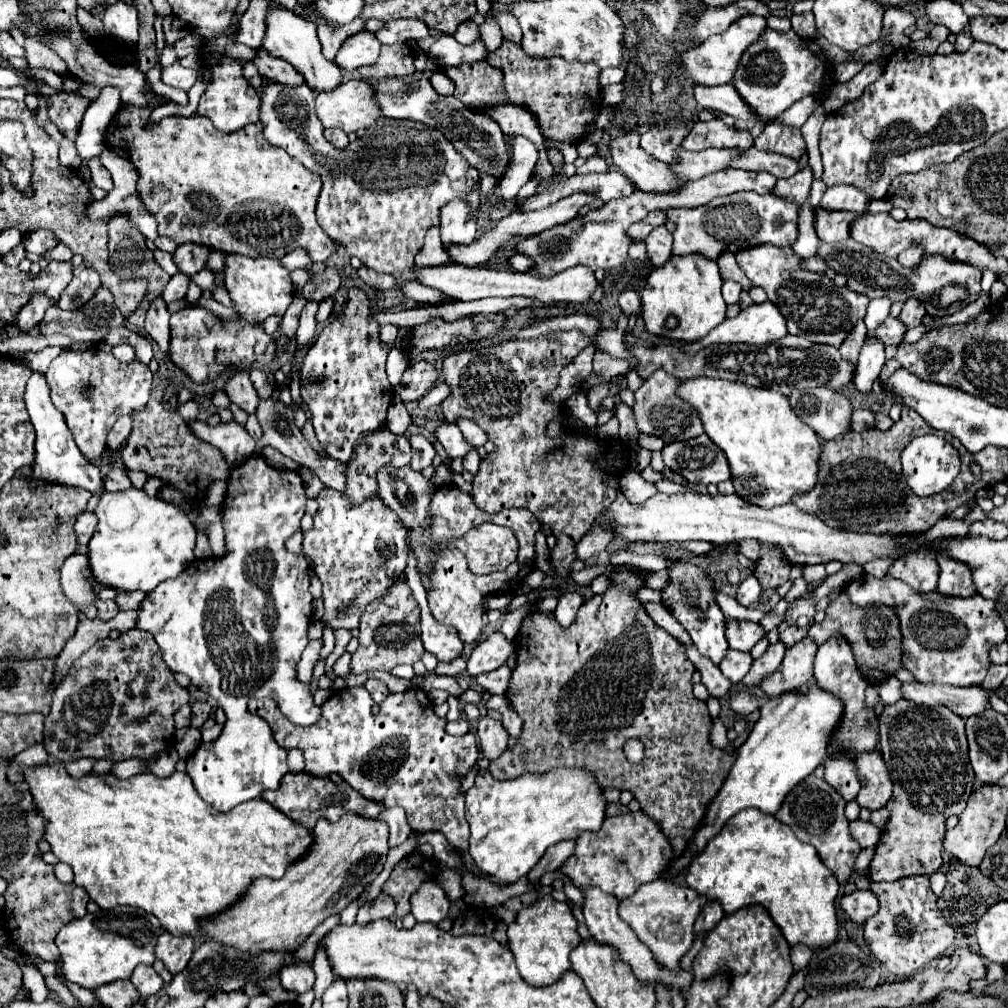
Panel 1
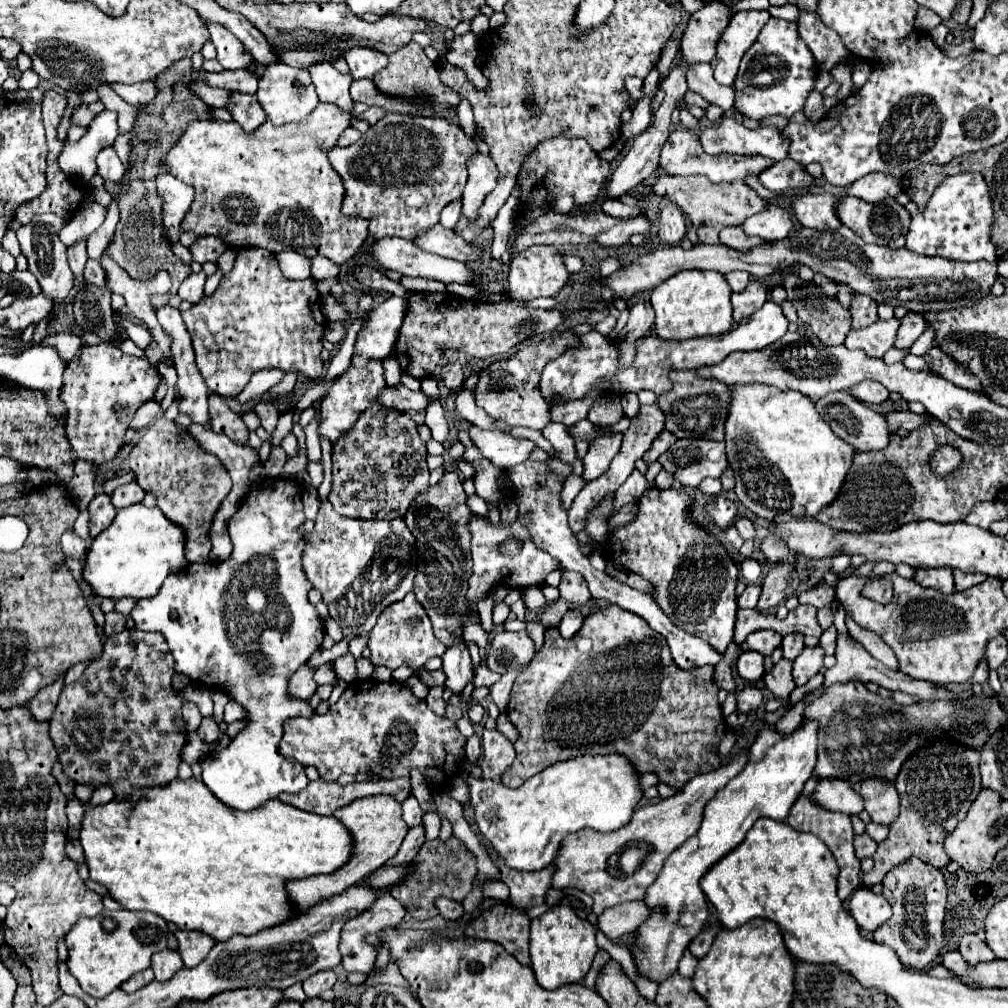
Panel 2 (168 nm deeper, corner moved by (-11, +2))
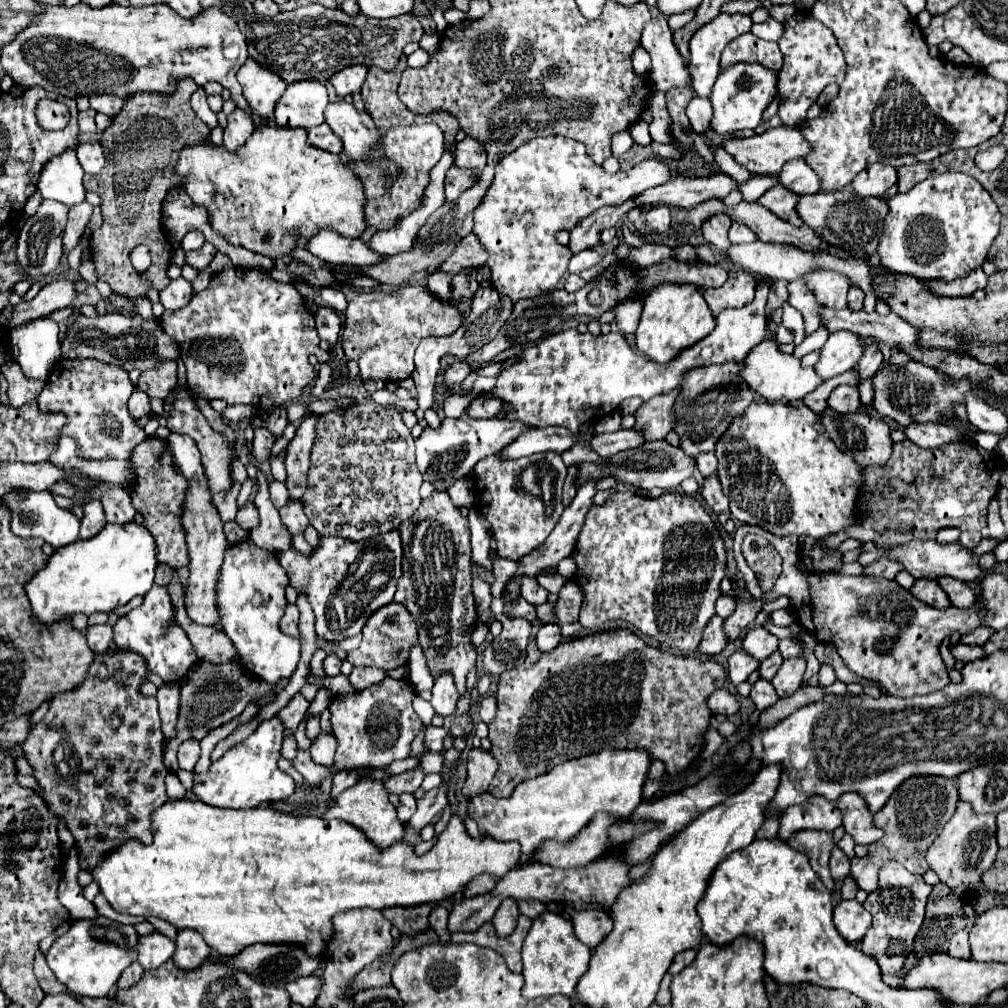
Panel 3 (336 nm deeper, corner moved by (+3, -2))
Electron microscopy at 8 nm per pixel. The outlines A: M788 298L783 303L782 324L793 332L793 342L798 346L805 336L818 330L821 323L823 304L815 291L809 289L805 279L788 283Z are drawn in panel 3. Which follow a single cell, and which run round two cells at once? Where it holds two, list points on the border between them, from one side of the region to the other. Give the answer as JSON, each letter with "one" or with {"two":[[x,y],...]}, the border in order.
{"A":{"two":[[786,301],[802,316],[803,331],[806,335]]}}

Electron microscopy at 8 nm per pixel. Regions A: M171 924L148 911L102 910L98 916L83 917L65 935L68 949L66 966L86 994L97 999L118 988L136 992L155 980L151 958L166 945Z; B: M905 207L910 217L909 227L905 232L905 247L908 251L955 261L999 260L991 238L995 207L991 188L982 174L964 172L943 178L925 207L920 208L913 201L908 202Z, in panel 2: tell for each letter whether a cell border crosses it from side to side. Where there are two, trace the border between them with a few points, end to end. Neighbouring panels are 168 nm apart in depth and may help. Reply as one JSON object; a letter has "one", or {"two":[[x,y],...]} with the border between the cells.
{"A":{"two":[[150,967],[138,971],[120,987]]},"B":"one"}

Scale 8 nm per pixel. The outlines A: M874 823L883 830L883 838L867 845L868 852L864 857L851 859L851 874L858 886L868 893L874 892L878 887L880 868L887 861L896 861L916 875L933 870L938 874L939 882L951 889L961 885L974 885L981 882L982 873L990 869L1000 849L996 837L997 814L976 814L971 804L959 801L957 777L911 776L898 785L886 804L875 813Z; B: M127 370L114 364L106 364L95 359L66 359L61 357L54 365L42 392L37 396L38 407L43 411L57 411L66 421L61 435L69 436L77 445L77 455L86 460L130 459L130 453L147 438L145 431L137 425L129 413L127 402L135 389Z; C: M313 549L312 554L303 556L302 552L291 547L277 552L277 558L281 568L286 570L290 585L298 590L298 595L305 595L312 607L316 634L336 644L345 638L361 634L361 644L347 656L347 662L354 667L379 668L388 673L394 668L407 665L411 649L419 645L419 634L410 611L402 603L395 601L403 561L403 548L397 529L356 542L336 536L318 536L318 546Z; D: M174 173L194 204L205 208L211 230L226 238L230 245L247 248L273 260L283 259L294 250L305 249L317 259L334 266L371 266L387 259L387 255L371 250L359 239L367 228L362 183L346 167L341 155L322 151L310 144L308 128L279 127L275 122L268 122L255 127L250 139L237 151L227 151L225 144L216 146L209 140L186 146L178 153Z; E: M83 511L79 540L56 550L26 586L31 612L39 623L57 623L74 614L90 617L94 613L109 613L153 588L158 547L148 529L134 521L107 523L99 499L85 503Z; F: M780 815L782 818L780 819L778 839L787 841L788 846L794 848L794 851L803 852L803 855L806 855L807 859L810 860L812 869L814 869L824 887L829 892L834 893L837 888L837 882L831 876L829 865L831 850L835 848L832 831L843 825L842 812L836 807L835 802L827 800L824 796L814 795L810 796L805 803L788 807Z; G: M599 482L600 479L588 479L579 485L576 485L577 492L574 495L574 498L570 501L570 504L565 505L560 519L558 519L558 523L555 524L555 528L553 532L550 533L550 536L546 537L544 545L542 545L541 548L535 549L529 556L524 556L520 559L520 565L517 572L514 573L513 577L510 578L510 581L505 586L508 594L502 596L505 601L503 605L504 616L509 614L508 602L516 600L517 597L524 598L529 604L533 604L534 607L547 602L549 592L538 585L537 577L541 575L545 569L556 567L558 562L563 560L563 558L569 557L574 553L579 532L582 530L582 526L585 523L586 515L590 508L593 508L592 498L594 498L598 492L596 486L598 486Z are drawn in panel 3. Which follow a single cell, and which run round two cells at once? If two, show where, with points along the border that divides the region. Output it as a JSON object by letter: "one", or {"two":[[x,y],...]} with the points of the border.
{"A":{"two":[[958,800],[953,814],[925,852],[924,859],[929,868]]},"B":"one","C":{"two":[[394,601],[390,601],[380,607],[363,624],[361,633]]},"D":{"two":[[358,238],[346,237],[331,229],[323,228],[305,243],[305,249]]},"E":{"two":[[106,522],[95,535],[79,539]]},"F":{"two":[[831,832],[806,828],[796,831],[787,841]]},"G":{"two":[[536,577],[523,574],[516,581],[521,596]]}}

